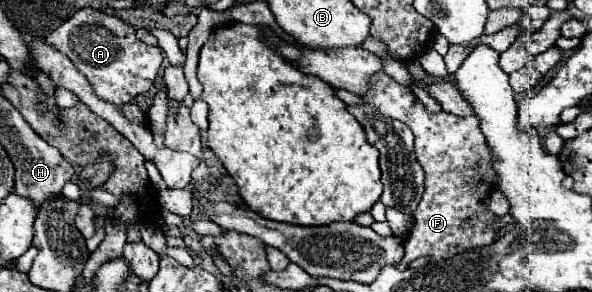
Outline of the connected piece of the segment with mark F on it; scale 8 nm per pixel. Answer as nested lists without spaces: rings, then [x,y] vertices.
[[[378,75],[370,95],[362,97],[366,103],[374,105],[382,115],[404,121],[414,133],[414,149],[418,161],[426,171],[426,191],[414,213],[414,229],[404,241],[404,257],[394,267],[404,271],[418,257],[428,255],[430,261],[442,261],[458,251],[490,245],[496,231],[490,227],[494,215],[484,209],[484,199],[494,187],[494,167],[490,159],[490,149],[486,147],[484,135],[478,127],[478,119],[462,119],[450,113],[430,115],[424,105],[406,91],[400,83],[394,83],[388,75]]]

